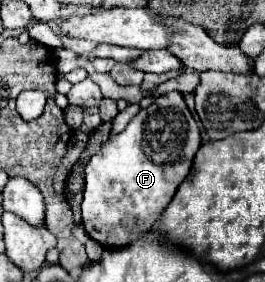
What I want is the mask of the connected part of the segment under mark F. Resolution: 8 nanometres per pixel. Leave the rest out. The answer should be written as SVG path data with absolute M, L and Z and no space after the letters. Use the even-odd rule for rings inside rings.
M167 92L159 96L151 106L141 108L139 114L127 124L127 128L121 134L111 136L85 166L85 190L81 204L85 232L109 250L129 246L133 242L133 228L139 226L139 232L149 230L159 214L167 208L177 186L187 178L199 146L199 128L183 100L183 94Z

